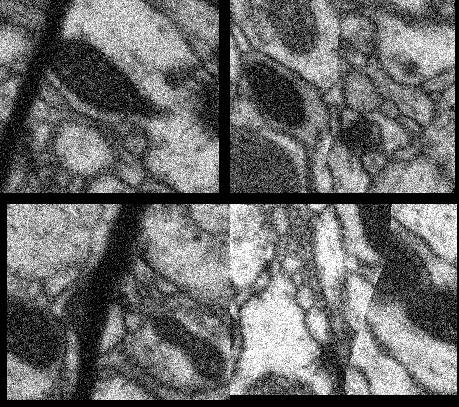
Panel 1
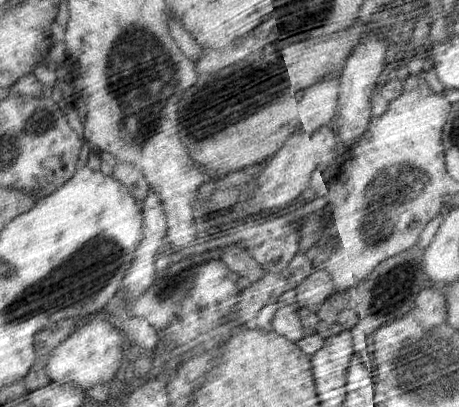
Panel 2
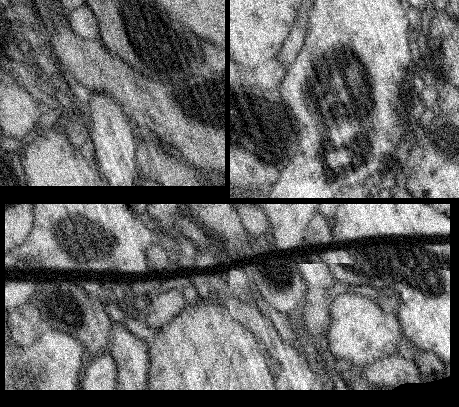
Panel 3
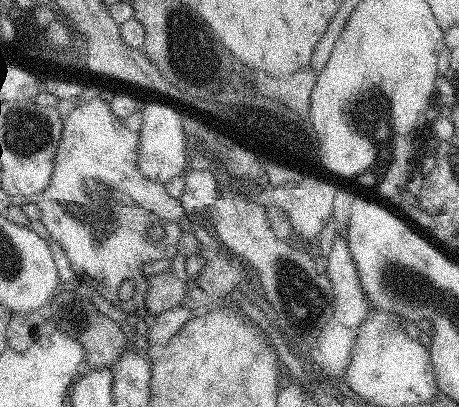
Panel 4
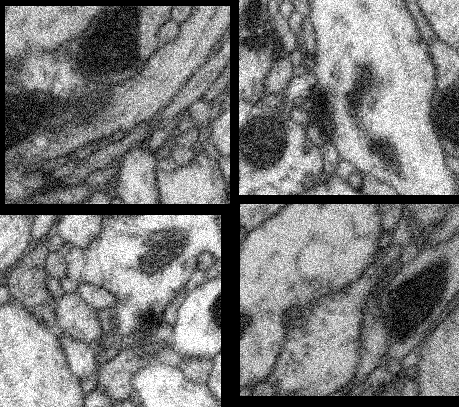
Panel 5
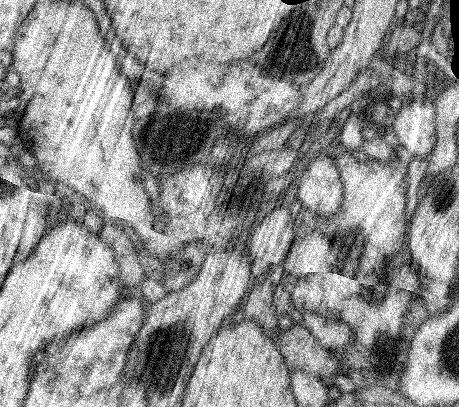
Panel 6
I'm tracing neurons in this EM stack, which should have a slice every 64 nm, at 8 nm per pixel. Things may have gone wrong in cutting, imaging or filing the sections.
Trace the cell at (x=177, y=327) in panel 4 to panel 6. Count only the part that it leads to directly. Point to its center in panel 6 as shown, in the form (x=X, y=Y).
(x=309, y=389)

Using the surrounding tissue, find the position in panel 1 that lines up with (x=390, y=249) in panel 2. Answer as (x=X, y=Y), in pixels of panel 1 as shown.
(x=285, y=59)

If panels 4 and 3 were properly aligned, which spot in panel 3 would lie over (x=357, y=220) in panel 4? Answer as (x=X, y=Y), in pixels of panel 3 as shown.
(x=348, y=224)

